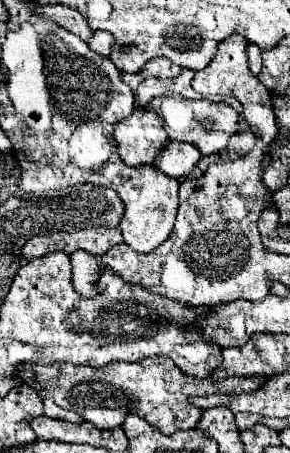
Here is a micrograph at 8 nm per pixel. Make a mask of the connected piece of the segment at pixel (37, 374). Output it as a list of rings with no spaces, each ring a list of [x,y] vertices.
[[[156,356],[156,358],[146,358],[142,362],[114,362],[108,364],[104,368],[90,368],[90,366],[72,366],[72,364],[62,364],[62,362],[54,362],[50,366],[40,366],[40,364],[24,364],[20,366],[20,374],[18,378],[32,386],[40,398],[52,398],[60,408],[64,410],[72,410],[76,414],[80,414],[84,420],[92,422],[96,428],[116,428],[124,422],[126,414],[138,414],[140,418],[148,420],[154,428],[158,428],[164,434],[174,434],[178,430],[190,430],[196,428],[202,416],[200,408],[194,408],[188,398],[190,396],[208,396],[208,394],[240,394],[240,392],[252,392],[258,390],[258,386],[262,386],[262,382],[266,378],[224,378],[224,380],[210,380],[210,378],[192,378],[188,374],[184,374],[182,370],[178,370],[168,358],[164,356]]]

